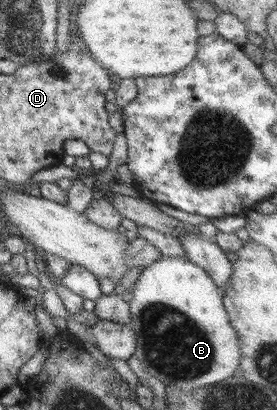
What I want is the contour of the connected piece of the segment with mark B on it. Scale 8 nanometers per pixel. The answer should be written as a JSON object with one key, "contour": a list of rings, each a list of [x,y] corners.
{"contour":[[[162,256],[158,262],[145,268],[127,300],[131,312],[131,328],[135,332],[137,343],[134,357],[141,362],[144,371],[185,393],[224,382],[235,375],[241,364],[241,347],[239,336],[223,307],[223,298],[222,288],[215,284],[205,270],[187,258]]]}

